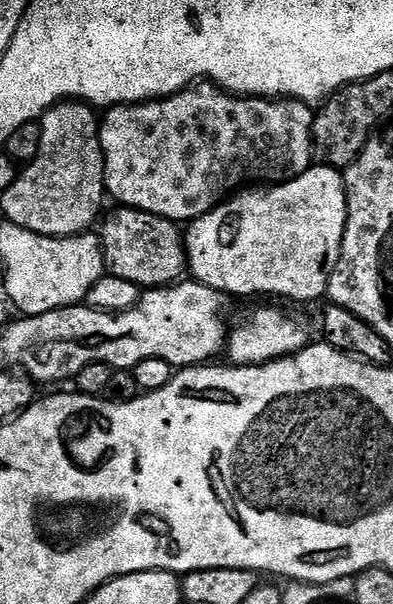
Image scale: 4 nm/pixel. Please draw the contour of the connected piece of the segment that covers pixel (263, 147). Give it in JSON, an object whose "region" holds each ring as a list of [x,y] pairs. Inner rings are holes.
{"region":[[[199,82],[194,86],[183,89],[182,92],[165,96],[162,100],[148,100],[145,104],[118,104],[102,113],[99,126],[99,141],[103,151],[103,183],[108,197],[111,196],[122,207],[136,208],[154,216],[164,216],[167,220],[190,222],[206,212],[212,212],[232,194],[238,193],[244,186],[274,186],[287,184],[293,178],[305,174],[313,164],[313,145],[311,131],[315,121],[312,105],[302,104],[299,100],[286,98],[264,98],[261,96],[237,96],[224,92],[214,82]]]}

